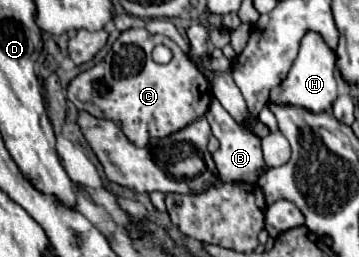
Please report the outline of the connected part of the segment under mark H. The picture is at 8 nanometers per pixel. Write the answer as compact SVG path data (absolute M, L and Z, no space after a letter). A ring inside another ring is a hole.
M309 30L301 38L299 54L287 74L287 78L271 90L271 102L299 104L311 112L325 112L337 98L337 74L335 74L335 52L327 46L321 34Z

